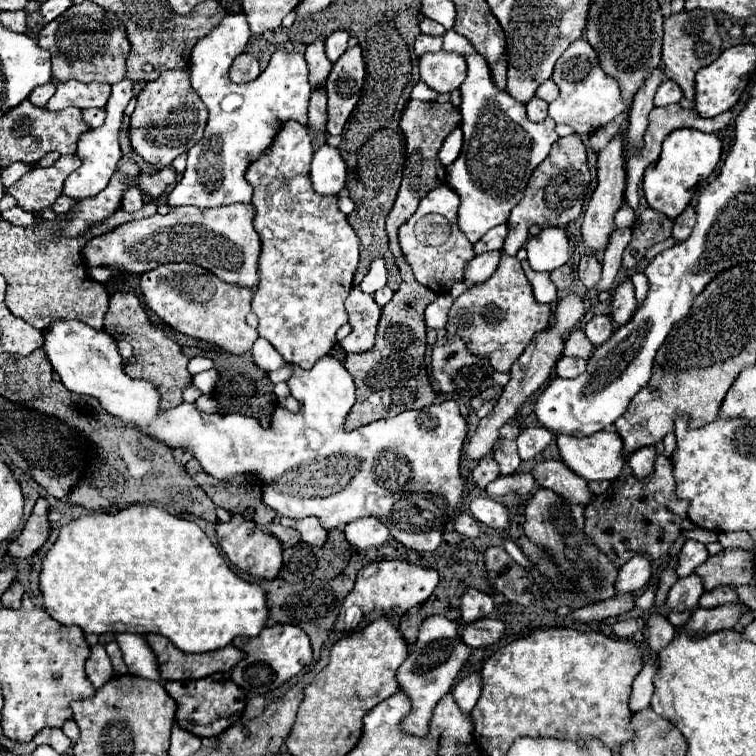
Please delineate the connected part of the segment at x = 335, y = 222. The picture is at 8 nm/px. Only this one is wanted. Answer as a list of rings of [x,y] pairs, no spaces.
[[[287,121],[281,131],[275,135],[269,151],[265,151],[261,157],[257,157],[255,161],[251,161],[251,165],[247,167],[247,173],[245,173],[245,179],[247,183],[253,187],[253,207],[255,207],[255,219],[253,219],[253,225],[255,225],[255,231],[259,233],[261,237],[261,245],[263,245],[263,251],[261,251],[261,257],[259,257],[259,287],[255,291],[255,297],[253,297],[253,303],[251,303],[251,311],[259,317],[259,335],[265,337],[281,355],[287,363],[295,363],[303,369],[309,369],[313,367],[313,363],[317,359],[321,359],[323,355],[327,355],[331,351],[331,347],[337,343],[335,339],[335,333],[341,325],[347,323],[347,313],[345,313],[345,307],[343,307],[343,301],[347,299],[349,291],[351,291],[351,283],[353,283],[353,273],[357,269],[357,263],[359,263],[359,239],[353,231],[353,227],[349,227],[349,221],[347,221],[347,215],[343,211],[339,211],[337,207],[337,197],[327,197],[327,195],[317,195],[315,189],[311,187],[311,179],[309,179],[309,163],[311,163],[311,157],[313,157],[313,145],[311,145],[311,135],[309,131],[297,123],[297,121]]]

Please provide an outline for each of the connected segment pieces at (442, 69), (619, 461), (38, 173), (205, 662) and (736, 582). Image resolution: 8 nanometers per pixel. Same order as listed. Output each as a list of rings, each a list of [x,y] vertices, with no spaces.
[[[429,53],[419,59],[421,81],[427,83],[437,93],[451,93],[465,81],[467,65],[457,53]]]
[[[611,429],[591,437],[561,435],[557,447],[561,461],[587,481],[617,479],[625,467],[623,441]]]
[[[61,155],[55,165],[43,169],[35,167],[25,173],[17,183],[7,187],[7,193],[15,197],[17,205],[31,213],[43,213],[53,207],[55,199],[63,191],[63,183],[79,167],[77,155]]]
[[[149,633],[145,635],[151,651],[157,657],[159,677],[161,681],[181,681],[181,679],[203,679],[219,671],[231,671],[245,655],[237,651],[237,647],[227,645],[225,649],[209,651],[209,653],[183,653],[163,635]]]
[[[733,549],[711,555],[705,563],[701,563],[693,573],[701,577],[705,591],[713,591],[717,587],[741,587],[753,581],[753,553]]]

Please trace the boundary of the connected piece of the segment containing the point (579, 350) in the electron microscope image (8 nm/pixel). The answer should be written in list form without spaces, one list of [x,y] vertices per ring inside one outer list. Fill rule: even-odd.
[[[573,329],[569,333],[569,337],[565,339],[565,347],[563,347],[563,355],[567,357],[583,357],[583,359],[589,359],[593,353],[593,345],[589,343],[589,339],[585,337],[583,331],[579,329]]]

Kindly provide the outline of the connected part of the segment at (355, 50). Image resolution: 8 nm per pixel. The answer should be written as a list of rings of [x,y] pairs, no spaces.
[[[349,47],[333,65],[327,79],[327,99],[329,99],[329,121],[327,133],[341,135],[351,111],[355,109],[365,79],[365,63],[361,57],[361,47]]]

